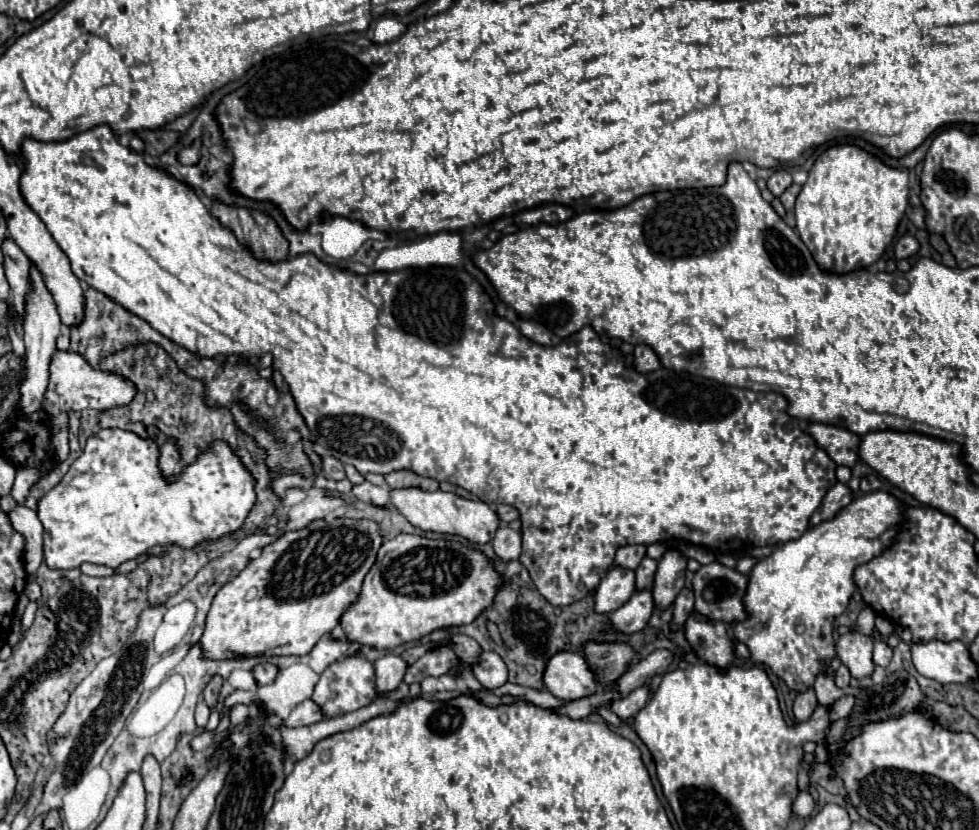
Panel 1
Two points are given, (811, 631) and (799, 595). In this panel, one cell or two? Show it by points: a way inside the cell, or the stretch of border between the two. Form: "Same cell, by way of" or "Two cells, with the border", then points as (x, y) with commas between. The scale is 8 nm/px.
Same cell, by way of (818, 627)

